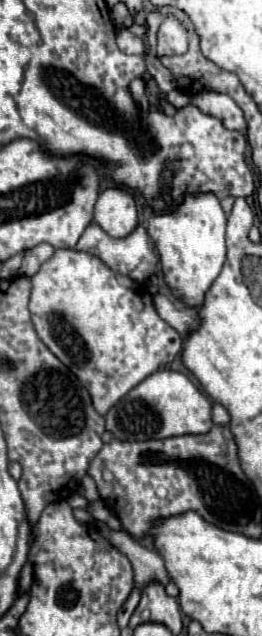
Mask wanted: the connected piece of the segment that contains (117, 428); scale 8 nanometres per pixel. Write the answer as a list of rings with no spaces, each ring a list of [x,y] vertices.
[[[157,371],[133,387],[105,415],[105,429],[119,441],[147,441],[175,435],[197,435],[211,429],[211,401],[179,371]]]

